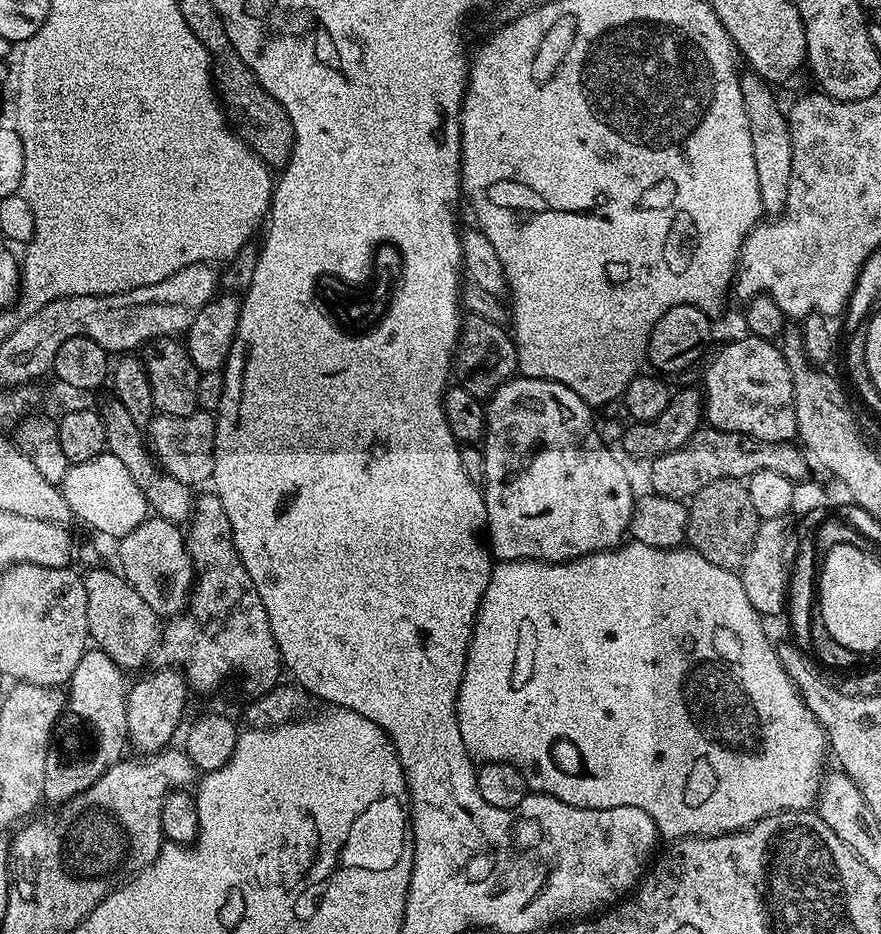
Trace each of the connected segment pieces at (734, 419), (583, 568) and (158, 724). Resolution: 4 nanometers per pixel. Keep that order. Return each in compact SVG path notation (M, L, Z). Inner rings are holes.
M744 334L712 360L702 383L707 423L718 430L753 436L766 442L797 439L792 372L783 351L773 341Z
M624 542L624 543L621 543L621 545L620 545L620 547L618 547L618 548L607 548L607 550L605 550L605 551L604 551L604 552L591 552L591 553L590 553L590 554L586 554L586 555L585 555L585 556L580 556L580 557L578 557L578 558L577 558L577 560L565 560L565 561L564 561L564 563L563 563L563 564L547 564L547 563L546 563L546 562L545 562L545 560L501 560L501 561L499 561L499 563L497 563L497 564L496 564L496 565L495 565L495 567L493 567L493 570L492 570L492 577L491 577L491 578L490 578L490 582L489 582L489 583L488 583L488 585L487 585L487 586L486 586L486 590L485 590L485 591L484 591L484 601L483 601L483 602L481 602L481 603L480 603L480 608L479 608L479 609L478 609L478 611L477 611L477 612L476 612L476 624L475 624L475 625L474 625L474 626L473 626L473 628L472 628L472 641L470 641L470 642L469 642L469 643L468 643L468 653L467 653L467 654L466 654L466 662L465 662L465 663L464 663L464 673L463 673L463 674L462 674L462 682L461 682L461 683L460 683L460 693L459 693L459 694L458 694L458 698L457 698L457 699L456 699L456 717L457 717L457 718L458 718L458 730L459 730L459 731L460 731L460 733L461 733L461 734L462 734L462 742L466 742L466 750L467 750L467 751L468 751L468 753L470 753L470 755L472 755L472 758L473 758L473 761L476 761L476 762L483 762L483 763L486 763L486 764L489 764L489 763L490 763L490 762L506 762L506 763L507 763L507 764L512 764L512 765L514 765L514 767L515 767L515 768L518 768L518 769L520 769L520 773L521 773L521 774L523 774L523 776L524 776L524 782L525 782L525 785L527 785L527 787L528 787L528 788L529 788L529 789L531 789L531 791L532 791L532 792L533 792L533 793L536 793L536 794L539 794L539 795L542 795L542 796L553 796L553 797L554 797L554 798L558 798L558 799L559 799L559 800L561 800L561 801L562 801L562 802L566 802L566 803L567 803L567 804L569 804L569 805L570 805L570 806L574 806L574 807L575 807L575 808L613 808L613 807L614 807L614 806L638 806L638 810L646 810L646 814L650 814L650 818L654 818L654 822L655 822L655 823L656 823L656 831L657 831L657 833L659 833L659 835L660 835L660 836L661 836L661 837L664 837L664 836L672 836L672 837L668 837L668 838L687 838L687 837L690 837L690 836L721 836L721 835L722 835L722 834L726 834L726 833L727 833L727 832L741 832L741 831L742 831L742 830L743 830L743 829L744 829L744 828L751 828L751 827L752 827L752 825L754 825L754 824L756 824L756 823L758 823L758 821L760 821L760 820L761 820L761 819L762 819L762 818L766 818L766 817L767 817L767 816L769 816L769 815L770 815L770 814L774 814L774 813L775 813L775 812L803 812L803 811L805 811L805 810L808 810L808 809L811 809L811 808L812 808L812 807L813 807L813 805L815 805L815 803L816 803L816 798L817 798L817 796L819 796L819 795L820 795L820 781L821 781L821 779L822 779L822 777L823 777L823 775L824 775L824 773L825 773L825 771L826 771L826 765L824 765L824 752L825 752L825 756L826 756L826 737L825 737L825 734L824 734L824 727L823 727L823 726L822 726L822 725L820 725L820 723L819 723L819 722L818 722L818 721L817 721L817 720L816 720L816 715L814 715L814 714L813 714L813 713L812 713L812 711L811 711L811 710L810 710L810 709L808 709L808 707L807 707L807 706L806 706L806 702L805 702L805 701L804 701L804 699L803 699L803 698L802 698L802 697L801 697L801 696L800 696L800 690L799 690L799 689L798 689L798 688L796 688L796 687L795 687L795 686L793 686L793 684L792 684L792 679L790 679L790 678L789 678L789 677L788 677L788 675L787 675L787 674L786 674L786 670L782 670L782 662L778 662L778 658L777 658L777 657L776 657L776 644L775 644L775 643L773 643L773 641L771 641L771 642L770 642L770 641L768 641L768 636L767 636L767 634L766 634L766 633L764 633L764 624L763 624L763 623L764 623L764 624L765 624L765 621L764 621L764 620L763 620L763 619L762 619L762 617L761 617L761 615L760 615L760 613L758 613L758 612L756 612L756 611L755 611L755 610L754 610L754 606L750 606L750 598L746 598L746 590L742 590L742 582L741 582L741 581L740 581L740 577L739 577L739 575L737 575L737 573L736 573L736 572L735 572L735 571L733 571L733 569L731 569L731 568L723 568L723 567L722 567L722 566L714 566L714 562L706 562L706 558L702 558L702 554L698 554L698 553L697 553L697 552L693 552L693 551L692 551L692 549L691 549L691 547L688 547L688 546L681 546L681 547L679 547L679 548L655 548L655 547L654 547L654 546L646 546L646 545L645 545L645 544L637 544L637 543L635 543L635 542Z
M163 666L157 672L144 676L136 685L127 689L126 726L131 751L136 754L163 752L173 743L172 735L179 733L180 719L184 716L184 707L188 704L190 689L183 672L175 666Z

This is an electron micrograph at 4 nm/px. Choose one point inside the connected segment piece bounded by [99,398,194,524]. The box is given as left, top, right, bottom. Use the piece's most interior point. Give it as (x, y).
(166, 497)

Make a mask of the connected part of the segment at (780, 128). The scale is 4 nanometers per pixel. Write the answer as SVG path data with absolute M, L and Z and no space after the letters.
M748 70L740 76L742 102L746 106L746 118L750 126L750 146L754 150L754 171L758 174L758 198L760 199L761 213L779 217L786 206L786 194L790 194L790 162L793 161L794 148L790 138L790 126L785 109L780 109L776 96L772 93L773 85L765 81L758 73Z

